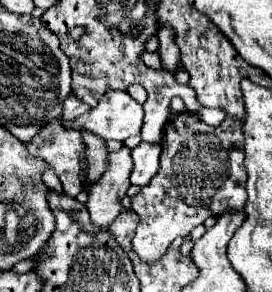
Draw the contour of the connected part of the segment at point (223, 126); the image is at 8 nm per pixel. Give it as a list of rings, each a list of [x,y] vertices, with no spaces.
[[[179,112],[175,118],[169,118],[165,128],[163,128],[163,138],[161,138],[161,168],[159,172],[151,178],[151,182],[141,188],[137,196],[131,200],[131,208],[139,216],[139,226],[137,234],[133,238],[133,248],[139,254],[143,262],[157,262],[169,248],[169,244],[177,236],[187,236],[191,228],[197,224],[203,224],[207,216],[219,216],[225,210],[239,210],[245,206],[247,192],[245,192],[245,152],[243,152],[243,122],[241,120],[231,120],[229,116],[219,124],[219,126],[209,126],[201,122],[195,114],[191,112]]]

